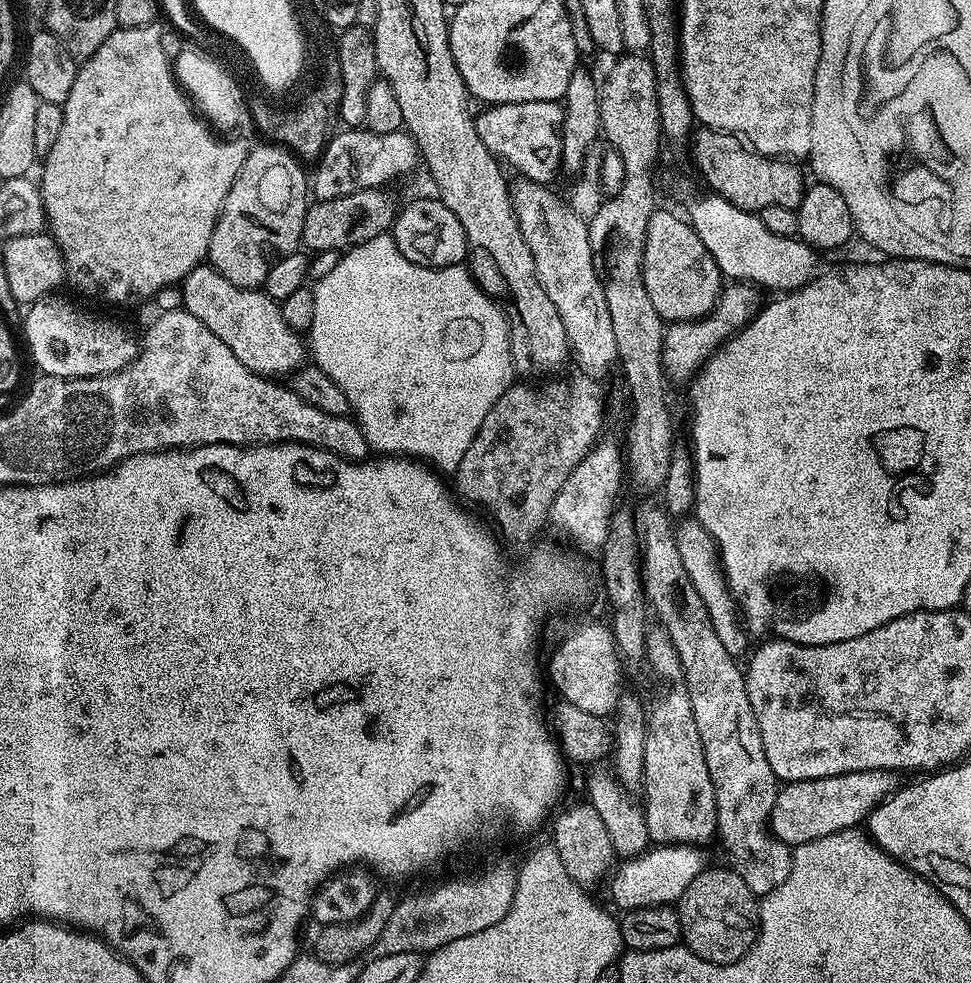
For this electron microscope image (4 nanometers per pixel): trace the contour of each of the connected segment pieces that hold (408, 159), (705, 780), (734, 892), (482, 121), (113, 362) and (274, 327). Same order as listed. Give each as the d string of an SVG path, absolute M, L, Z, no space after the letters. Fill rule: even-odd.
M367 130L337 131L324 147L310 176L310 192L316 200L333 200L358 190L384 188L391 180L404 176L421 163L420 150L407 131L378 134Z
M649 627L646 646L644 647L646 664L664 684L669 684L665 692L656 696L656 701L647 709L646 719L646 750L644 751L644 782L642 785L642 804L648 838L653 845L690 844L705 846L717 839L716 830L716 799L714 798L714 782L710 782L710 770L706 770L706 758L702 750L702 737L698 734L698 722L694 720L694 710L690 706L690 694L684 683L682 662L678 658L678 650L674 650L674 642L664 627Z
M705 867L678 901L683 947L691 950L697 961L706 964L732 964L735 960L741 960L752 949L759 933L760 906L761 901L750 890L750 886L746 886L746 882L742 882L740 875L731 867Z
M555 100L546 102L514 102L513 104L494 104L483 109L485 112L475 117L476 129L486 146L497 160L509 169L513 168L517 177L532 180L536 184L548 184L561 171L562 132L564 131L564 110Z
M53 294L43 300L36 300L27 305L22 316L22 329L28 339L28 352L39 371L45 376L57 376L63 380L78 378L94 378L109 376L112 372L120 372L127 364L132 363L138 351L138 340L131 336L122 325L108 316L99 316L96 312L87 312L68 300L59 300L59 295Z
M211 266L195 268L182 281L182 291L184 311L194 314L206 330L218 334L218 338L234 350L234 358L238 358L238 362L242 362L242 366L249 368L256 376L288 378L305 363L306 344L300 341L303 340L301 333L286 326L279 303L270 299L267 292L234 286L234 282Z

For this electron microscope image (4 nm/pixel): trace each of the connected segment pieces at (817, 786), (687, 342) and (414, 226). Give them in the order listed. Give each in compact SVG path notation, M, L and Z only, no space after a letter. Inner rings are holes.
M874 770L784 784L776 793L770 831L783 844L795 846L826 838L826 834L847 828L860 828L870 813L897 791L896 780L898 776L895 772Z
M743 282L729 283L720 294L714 311L709 316L690 323L671 323L664 333L663 358L661 364L665 375L672 381L689 381L703 367L721 344L735 335L753 319L760 309L759 291Z
M438 198L416 200L413 204L406 205L405 208L403 205L397 211L396 223L390 229L390 240L398 246L398 250L402 250L402 254L406 254L406 258L410 258L410 262L427 268L445 268L455 264L464 264L468 254L468 243L466 234L462 230L462 222L456 217L454 210L450 210Z

